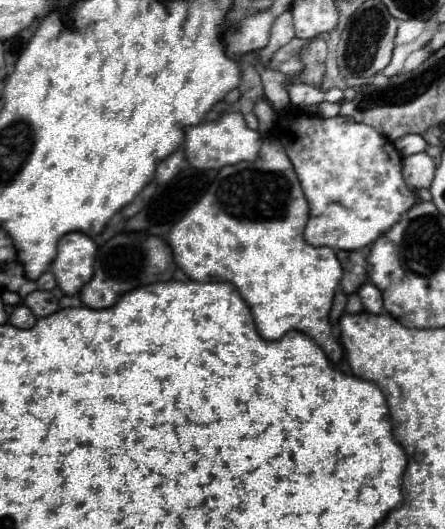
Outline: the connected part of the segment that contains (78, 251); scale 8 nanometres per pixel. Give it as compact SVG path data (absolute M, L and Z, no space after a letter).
M81 231L67 233L59 239L59 251L51 263L51 271L63 293L77 295L79 289L91 279L95 251L95 241Z

